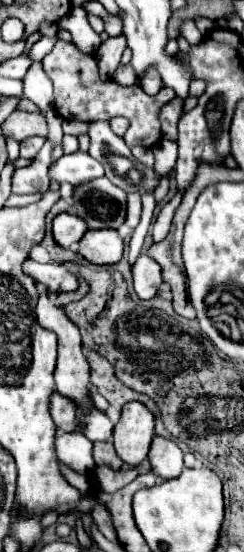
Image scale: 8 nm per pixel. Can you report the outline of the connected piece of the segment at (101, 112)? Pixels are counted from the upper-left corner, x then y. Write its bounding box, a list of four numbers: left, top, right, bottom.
[42,40,176,148]

